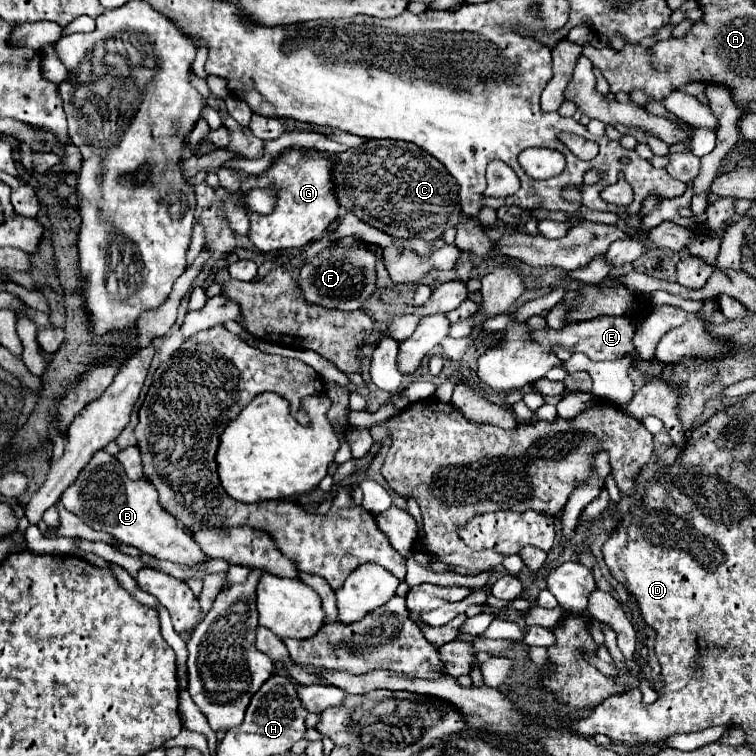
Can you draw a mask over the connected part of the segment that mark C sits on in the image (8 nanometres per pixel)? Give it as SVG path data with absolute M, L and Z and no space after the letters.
M371 139L363 147L347 149L345 153L337 155L339 161L335 165L335 189L343 209L355 213L361 221L369 223L371 227L397 237L397 239L423 239L431 245L431 241L439 239L461 215L459 203L459 187L455 179L443 169L443 165L431 157L427 151L419 149L417 145L405 141L391 141L391 139Z

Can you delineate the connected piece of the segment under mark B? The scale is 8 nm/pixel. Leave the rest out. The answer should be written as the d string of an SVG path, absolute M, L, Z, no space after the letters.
M103 449L95 453L75 485L71 485L63 493L61 503L67 511L81 517L89 527L105 531L155 559L167 559L183 567L195 567L209 559L193 541L193 537L177 527L175 517L171 517L171 513L167 513L159 505L159 495L155 493L155 487L149 481L131 481L123 473L119 461Z

